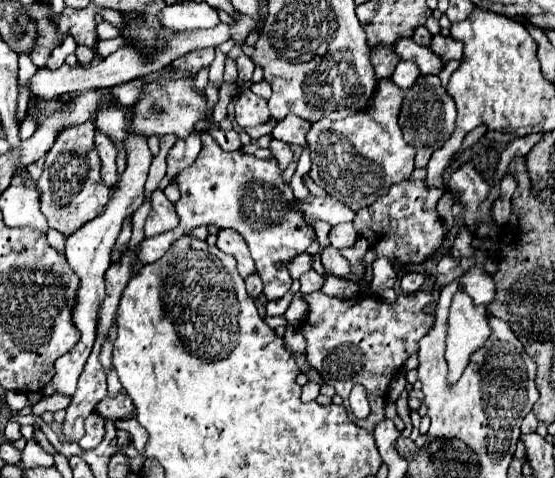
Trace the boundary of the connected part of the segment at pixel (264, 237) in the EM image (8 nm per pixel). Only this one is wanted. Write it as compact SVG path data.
M201 132L201 142L203 148L195 164L185 168L181 178L175 178L177 186L181 182L181 198L175 202L175 212L179 218L177 228L163 232L161 236L145 238L139 250L139 258L143 264L159 260L169 250L173 240L201 224L233 228L245 238L251 250L257 274L265 286L263 294L271 300L277 300L291 286L291 276L287 270L289 260L303 254L311 246L315 240L315 230L305 224L301 212L293 212L295 196L291 186L283 180L283 172L279 170L279 162L275 158L261 160L253 154L225 152L209 132Z

